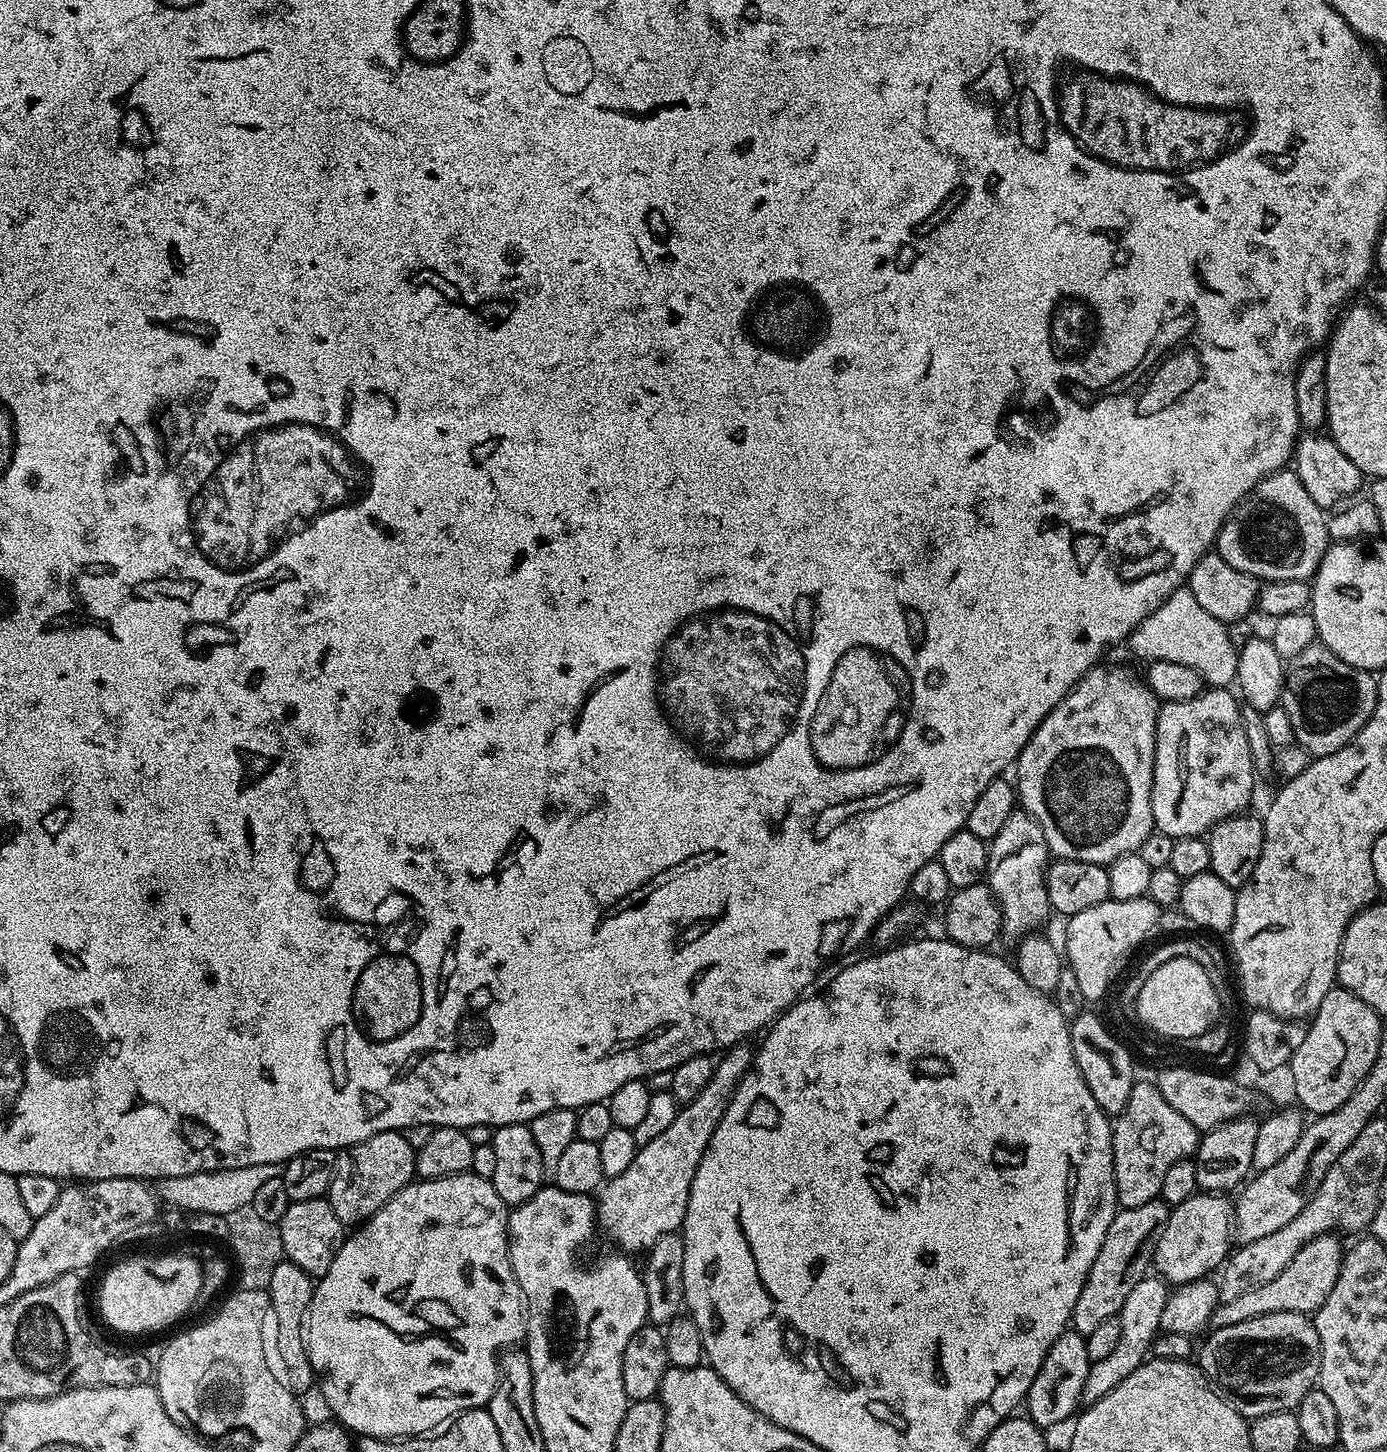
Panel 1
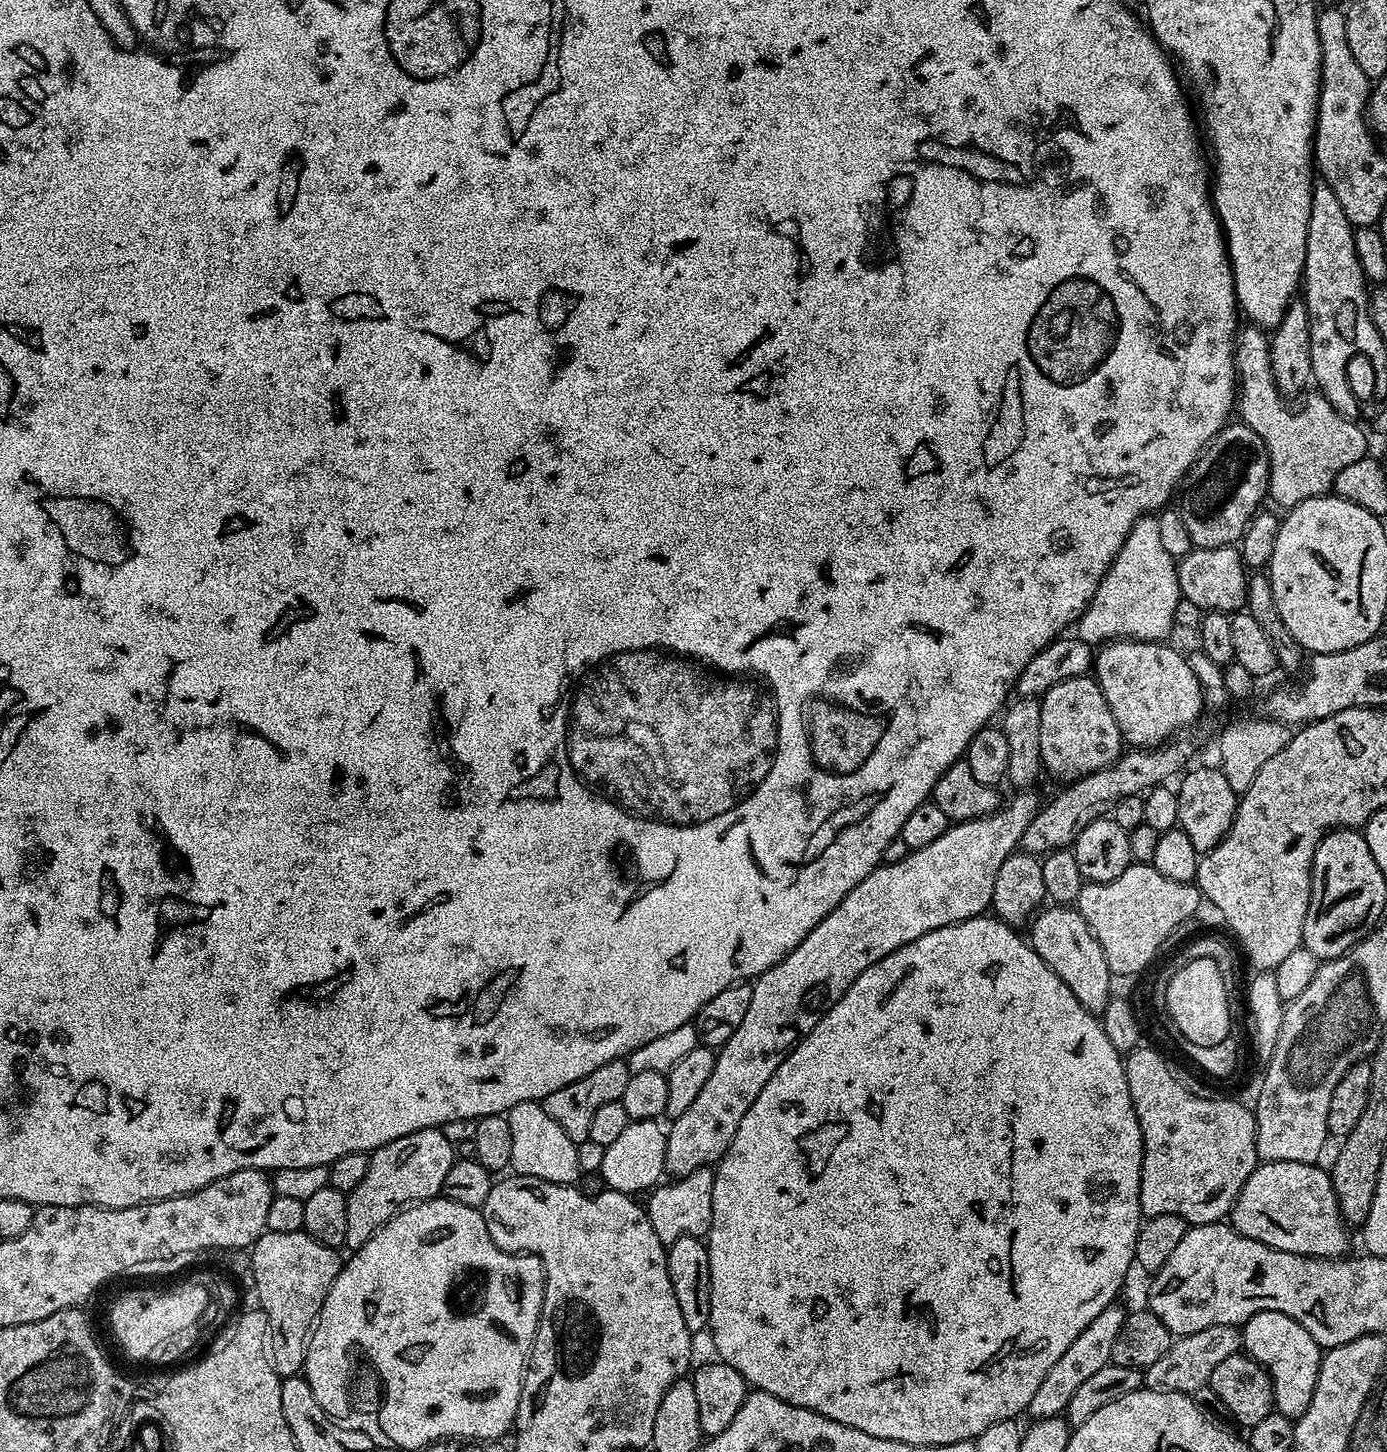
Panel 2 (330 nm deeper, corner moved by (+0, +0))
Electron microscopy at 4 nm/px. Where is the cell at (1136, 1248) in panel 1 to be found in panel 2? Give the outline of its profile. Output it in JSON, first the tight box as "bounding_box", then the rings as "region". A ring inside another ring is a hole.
{"bounding_box":[1027,1306,1125,1421],"region":[[[1119,1306],[1102,1310],[1102,1314],[1098,1314],[1098,1318],[1094,1318],[1094,1322],[1090,1322],[1090,1326],[1086,1326],[1086,1330],[1082,1330],[1074,1342],[1070,1342],[1070,1350],[1066,1350],[1066,1354],[1062,1354],[1062,1358],[1050,1366],[1046,1378],[1042,1378],[1042,1386],[1038,1386],[1034,1398],[1030,1398],[1027,1415],[1033,1421],[1059,1417],[1067,1409],[1070,1398],[1074,1398],[1075,1392],[1082,1387],[1082,1382],[1112,1363],[1114,1341],[1118,1338],[1118,1330],[1122,1330],[1125,1315],[1125,1309]]]}

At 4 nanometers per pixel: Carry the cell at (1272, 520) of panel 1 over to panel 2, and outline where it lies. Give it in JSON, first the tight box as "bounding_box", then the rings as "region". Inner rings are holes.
{"bounding_box":[1178,422,1268,547],"region":[[[1243,422],[1225,424],[1192,464],[1182,481],[1179,496],[1178,510],[1195,547],[1235,545],[1268,496],[1268,451],[1262,438]]]}

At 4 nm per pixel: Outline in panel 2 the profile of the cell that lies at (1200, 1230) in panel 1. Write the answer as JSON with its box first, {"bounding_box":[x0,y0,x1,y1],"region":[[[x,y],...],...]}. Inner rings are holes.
{"bounding_box":[1230,1160,1349,1258],"region":[[[1266,1160],[1257,1163],[1256,1169],[1250,1174],[1250,1178],[1246,1178],[1246,1182],[1242,1186],[1242,1190],[1238,1194],[1238,1198],[1234,1202],[1230,1213],[1230,1223],[1238,1234],[1242,1234],[1246,1238],[1254,1238],[1258,1242],[1262,1242],[1266,1246],[1270,1246],[1274,1250],[1282,1250],[1283,1252],[1296,1252],[1299,1256],[1319,1256],[1321,1258],[1340,1258],[1345,1255],[1344,1252],[1348,1248],[1348,1231],[1349,1225],[1344,1219],[1344,1215],[1340,1213],[1338,1206],[1338,1198],[1334,1194],[1334,1186],[1332,1178],[1327,1167],[1320,1168],[1319,1163],[1307,1164],[1306,1162],[1278,1162],[1277,1160]]]}

